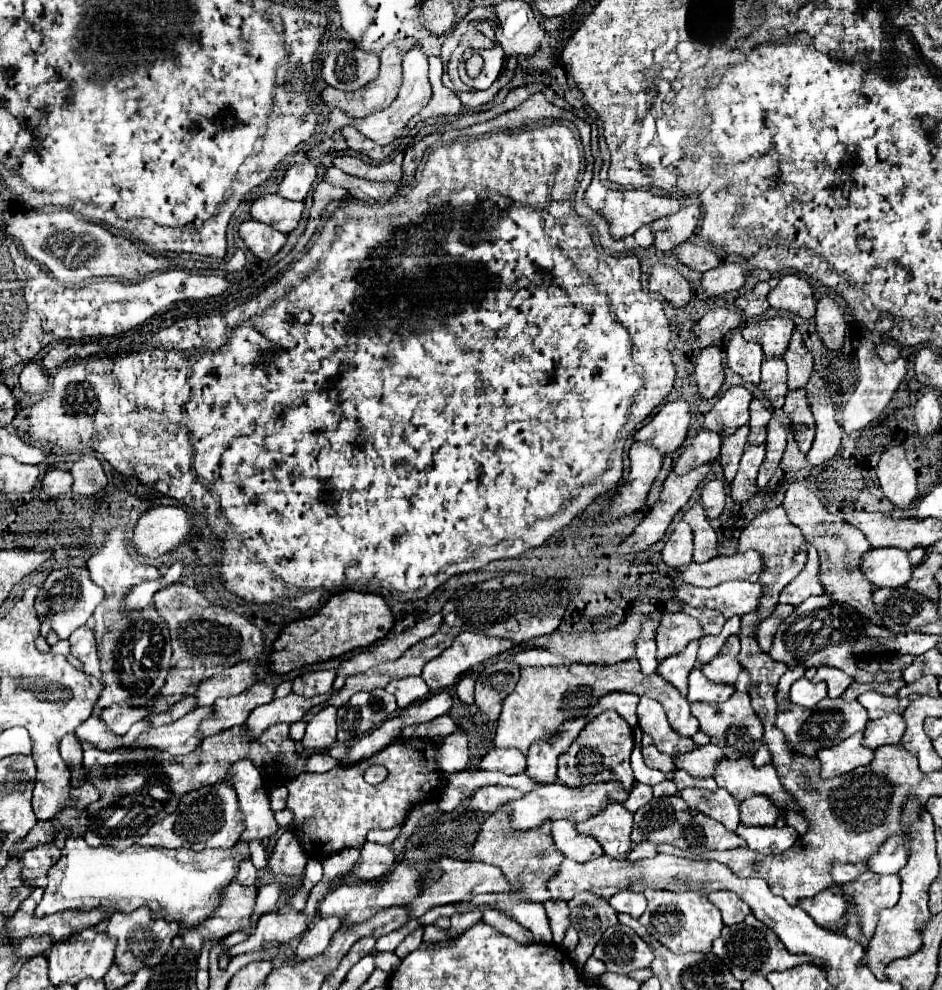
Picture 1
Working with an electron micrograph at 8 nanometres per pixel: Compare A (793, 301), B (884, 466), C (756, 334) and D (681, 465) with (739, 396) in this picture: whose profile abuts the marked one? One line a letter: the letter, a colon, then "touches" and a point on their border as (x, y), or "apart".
A: apart
B: apart
C: apart
D: touches (712, 430)

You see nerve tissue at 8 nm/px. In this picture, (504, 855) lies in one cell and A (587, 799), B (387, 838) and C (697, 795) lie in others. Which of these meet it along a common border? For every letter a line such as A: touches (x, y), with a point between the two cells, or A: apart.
A: touches (535, 827)
B: apart
C: apart

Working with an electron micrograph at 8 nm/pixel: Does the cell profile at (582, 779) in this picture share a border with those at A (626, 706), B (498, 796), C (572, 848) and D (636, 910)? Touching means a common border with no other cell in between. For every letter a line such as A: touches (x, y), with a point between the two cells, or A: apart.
A: touches (617, 714)
B: apart
C: apart
D: apart

